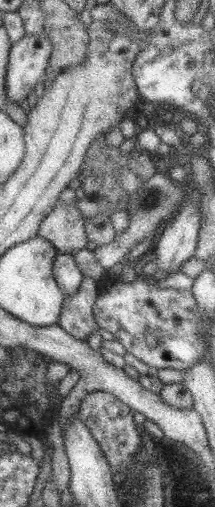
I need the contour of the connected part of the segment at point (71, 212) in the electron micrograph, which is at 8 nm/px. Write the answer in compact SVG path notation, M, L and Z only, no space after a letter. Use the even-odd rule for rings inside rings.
M57 202L42 219L37 236L48 240L61 253L71 255L87 244L84 221L73 202Z

